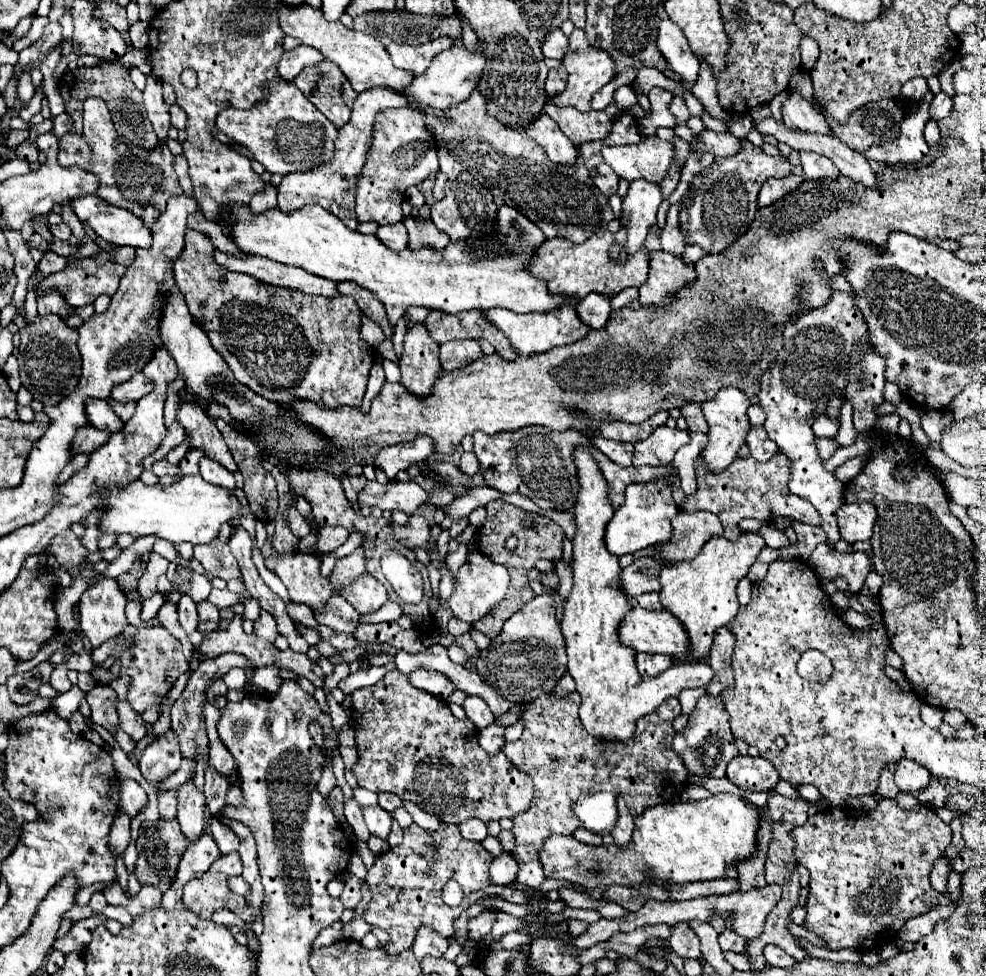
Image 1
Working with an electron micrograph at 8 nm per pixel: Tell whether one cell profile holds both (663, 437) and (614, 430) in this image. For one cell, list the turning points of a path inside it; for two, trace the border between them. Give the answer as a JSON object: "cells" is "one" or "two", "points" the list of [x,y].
{"cells":"two","points":[[634,445],[637,442],[640,442],[641,440],[647,439],[655,431],[655,428],[660,428],[661,426],[665,425]]}

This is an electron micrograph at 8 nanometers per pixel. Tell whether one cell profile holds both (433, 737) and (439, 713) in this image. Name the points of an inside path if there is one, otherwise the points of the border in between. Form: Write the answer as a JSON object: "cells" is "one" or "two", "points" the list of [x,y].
{"cells":"one","points":[[430,734],[444,727]]}

